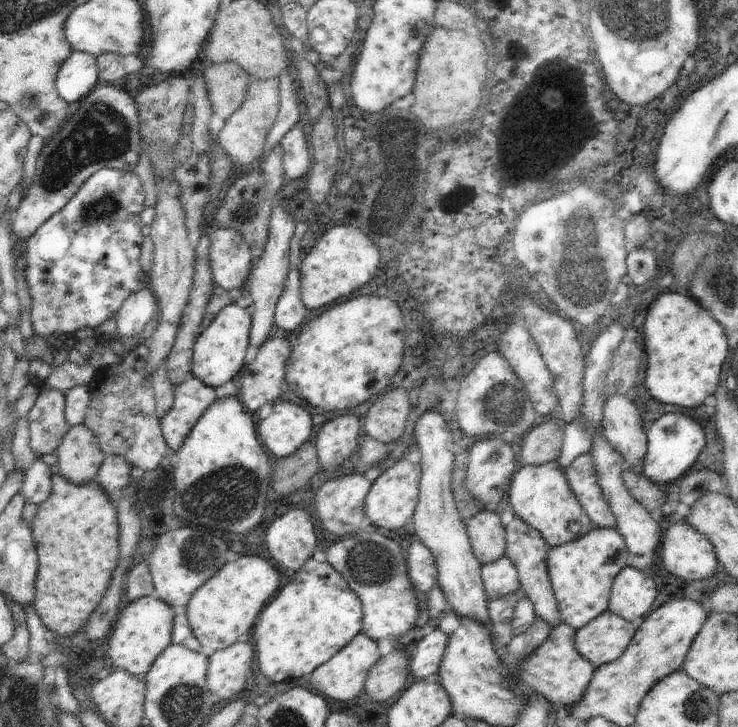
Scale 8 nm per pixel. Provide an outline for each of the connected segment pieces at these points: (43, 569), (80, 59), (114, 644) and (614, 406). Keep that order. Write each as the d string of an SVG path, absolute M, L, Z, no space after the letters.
M58 473L51 476L51 493L30 525L38 557L33 606L48 630L74 636L84 630L118 566L117 508L96 480L77 485Z
M72 51L57 72L55 87L68 104L81 101L100 84L97 56L84 51Z
M152 596L132 601L120 610L109 644L109 654L103 660L115 669L127 670L130 674L144 676L160 653L171 643L175 621L172 607Z
M624 395L611 396L603 404L603 437L624 457L623 470L643 462L647 450L647 431L642 427L638 408Z

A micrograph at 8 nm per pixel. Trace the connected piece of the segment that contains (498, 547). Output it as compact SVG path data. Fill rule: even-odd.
M492 508L480 510L465 525L472 552L482 565L496 562L505 555L507 532L501 515Z

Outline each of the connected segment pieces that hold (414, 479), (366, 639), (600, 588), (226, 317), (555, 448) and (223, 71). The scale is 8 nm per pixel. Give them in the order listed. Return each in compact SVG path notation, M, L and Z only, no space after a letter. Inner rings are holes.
M400 459L388 467L373 483L365 496L367 526L377 530L398 530L412 521L419 501L421 464Z
M358 633L338 654L321 664L311 674L311 684L324 696L334 700L352 700L365 690L365 680L372 667L381 657L378 641L372 640L366 633Z
M596 527L582 538L552 547L547 556L547 569L558 603L560 622L578 630L602 614L608 608L614 579L627 566L628 557L629 548L615 528Z
M232 303L225 306L211 323L206 324L193 348L191 375L203 380L208 386L217 387L243 371L251 318L251 308L242 308Z
M556 414L538 421L524 440L517 444L518 467L556 461L561 455L566 425Z
M227 61L218 65L208 63L202 74L206 81L213 113L227 121L242 106L253 78L236 61Z

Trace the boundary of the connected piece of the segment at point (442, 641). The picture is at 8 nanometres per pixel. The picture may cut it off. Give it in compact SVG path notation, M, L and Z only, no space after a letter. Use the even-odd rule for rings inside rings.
M437 628L418 642L414 659L409 665L410 673L418 681L424 681L426 676L439 672L448 641L449 636L445 630Z

